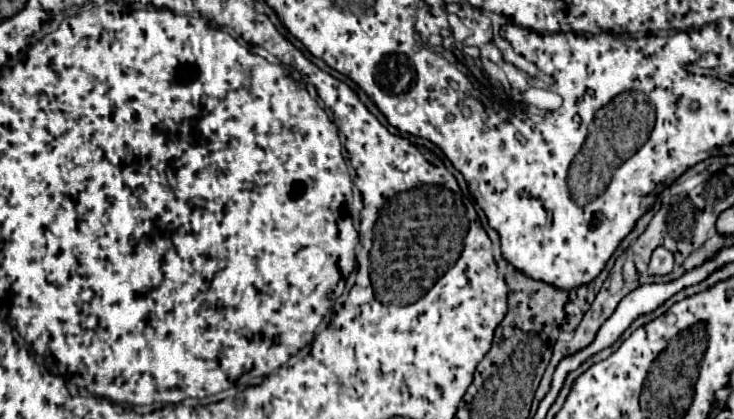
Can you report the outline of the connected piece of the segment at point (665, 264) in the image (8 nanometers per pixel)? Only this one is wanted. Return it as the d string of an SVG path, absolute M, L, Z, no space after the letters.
M657 247L649 261L649 275L667 275L673 269L673 253L665 247Z

